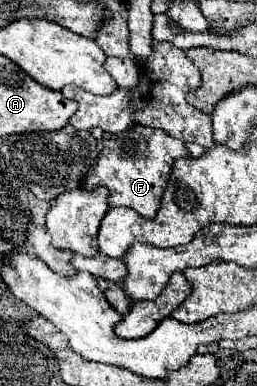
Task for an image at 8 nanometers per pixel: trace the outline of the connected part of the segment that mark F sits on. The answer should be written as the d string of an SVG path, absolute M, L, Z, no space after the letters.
M134 126L122 136L112 136L106 132L104 138L98 140L98 150L100 150L98 162L86 174L84 188L92 190L96 186L106 186L110 190L110 196L108 196L110 206L132 208L148 220L154 218L158 212L160 198L168 182L168 176L172 172L174 160L190 156L184 140L178 140L160 128L156 130L146 126Z

